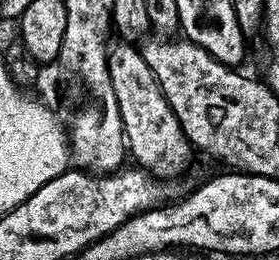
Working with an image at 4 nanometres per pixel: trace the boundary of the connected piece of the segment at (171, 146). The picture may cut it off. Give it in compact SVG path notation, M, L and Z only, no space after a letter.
M120 39L110 41L108 71L123 120L126 147L130 157L135 158L134 163L163 180L170 180L169 178L181 173L193 154L193 147L140 49Z

